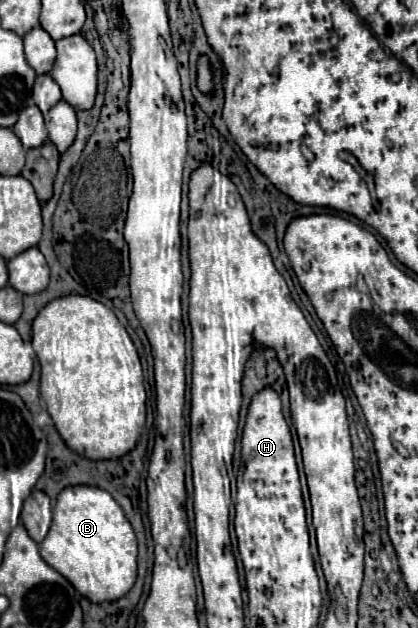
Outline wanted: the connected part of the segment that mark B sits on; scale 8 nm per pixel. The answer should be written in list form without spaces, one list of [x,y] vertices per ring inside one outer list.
[[[69,486],[57,496],[53,522],[39,552],[91,602],[113,602],[125,596],[137,578],[137,540],[113,496],[93,486]]]

